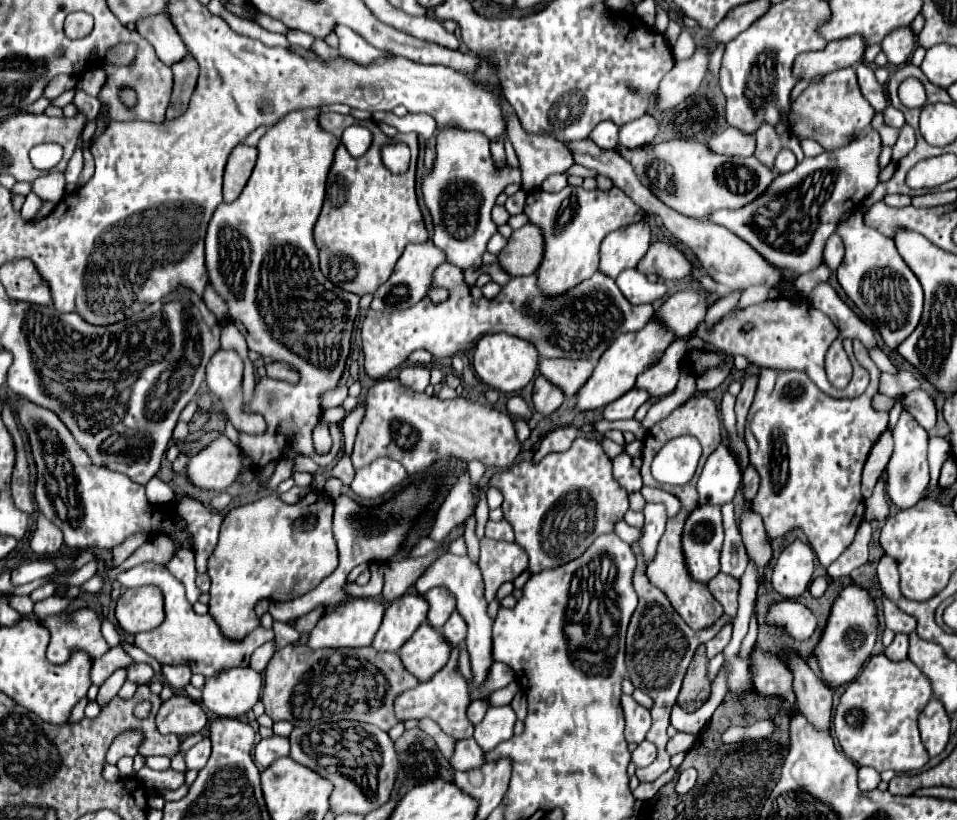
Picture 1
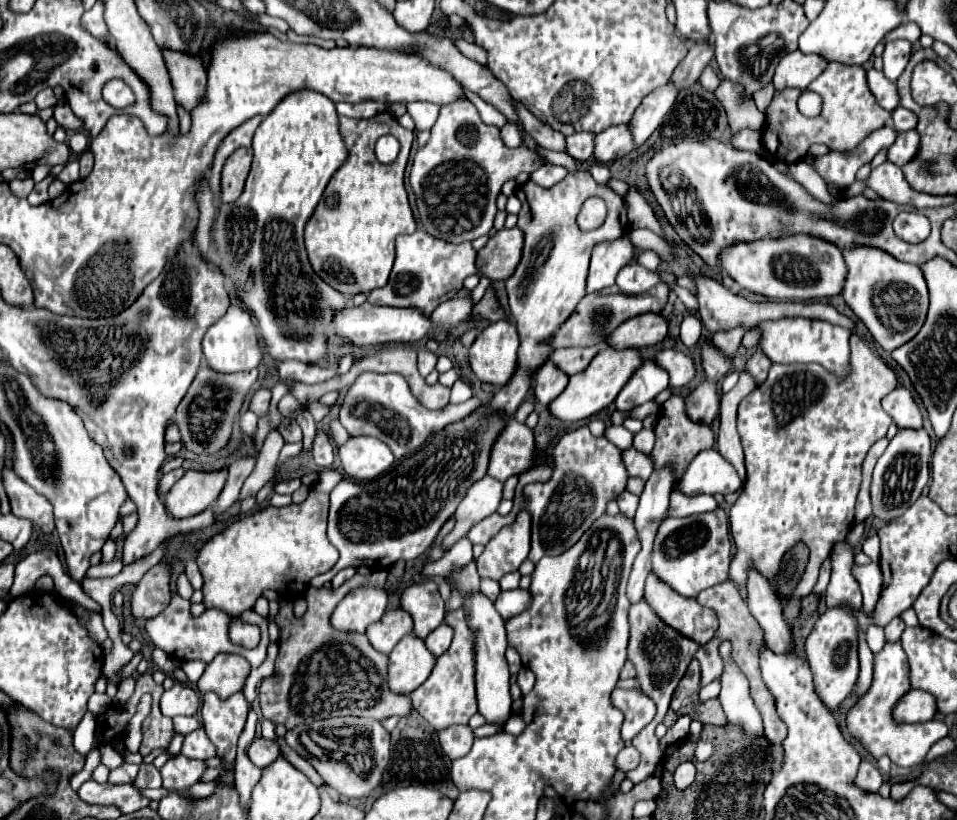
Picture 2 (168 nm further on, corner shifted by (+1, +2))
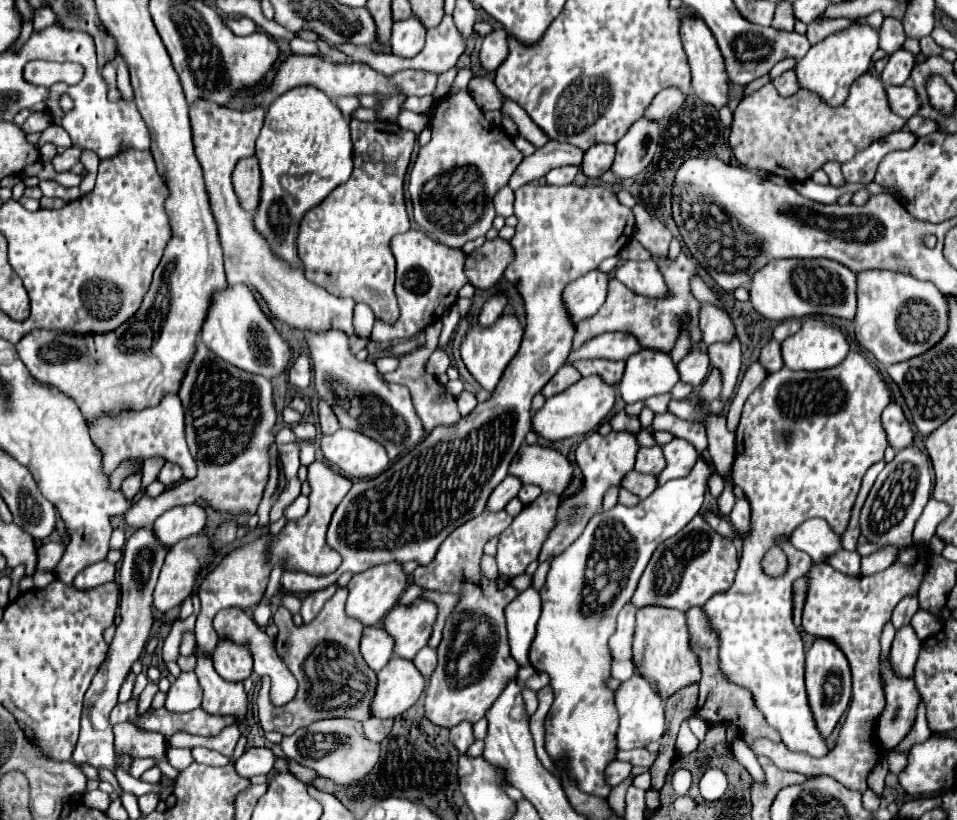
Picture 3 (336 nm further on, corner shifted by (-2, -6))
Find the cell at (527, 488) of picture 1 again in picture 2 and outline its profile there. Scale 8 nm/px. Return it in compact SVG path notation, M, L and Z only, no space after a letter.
M583 425L561 437L553 451L553 475L547 483L525 485L523 493L529 499L527 511L533 513L531 553L529 559L537 563L545 555L557 555L579 541L591 523L605 513L607 501L615 499L627 485L627 469L621 461L621 449L605 435L593 437Z

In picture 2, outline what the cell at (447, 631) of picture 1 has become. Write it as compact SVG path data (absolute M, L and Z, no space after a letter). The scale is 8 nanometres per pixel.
M441 623L433 633L429 633L429 637L425 639L425 645L435 657L439 657L449 649L451 637L453 637L453 629L447 623Z

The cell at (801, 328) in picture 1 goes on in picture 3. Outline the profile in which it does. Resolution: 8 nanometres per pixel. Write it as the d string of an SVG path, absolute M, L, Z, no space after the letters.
M806 319L800 327L798 333L790 335L788 339L782 341L782 359L788 369L804 369L804 371L820 371L820 369L830 369L838 363L844 361L848 355L850 345L846 337L842 335L840 329L826 325L822 319Z

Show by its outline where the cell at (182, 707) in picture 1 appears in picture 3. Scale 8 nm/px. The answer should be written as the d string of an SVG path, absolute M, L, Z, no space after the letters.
M182 673L170 687L168 699L166 699L166 709L174 713L184 713L198 709L202 703L200 697L200 685L196 681L194 673Z

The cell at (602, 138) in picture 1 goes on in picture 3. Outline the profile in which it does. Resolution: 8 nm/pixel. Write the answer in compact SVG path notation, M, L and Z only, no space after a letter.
M548 141L544 147L536 149L534 155L526 157L520 163L520 169L512 175L510 179L510 189L518 189L526 183L538 181L542 179L550 169L556 167L564 167L564 165L582 165L582 157L584 151L576 145L568 145L568 143L560 143L560 141Z

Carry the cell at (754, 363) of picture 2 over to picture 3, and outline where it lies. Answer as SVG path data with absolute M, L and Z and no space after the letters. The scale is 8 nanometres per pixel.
M770 341L766 347L762 347L760 351L760 359L762 367L768 371L768 373L776 373L782 369L782 357L780 357L780 343L778 341Z

